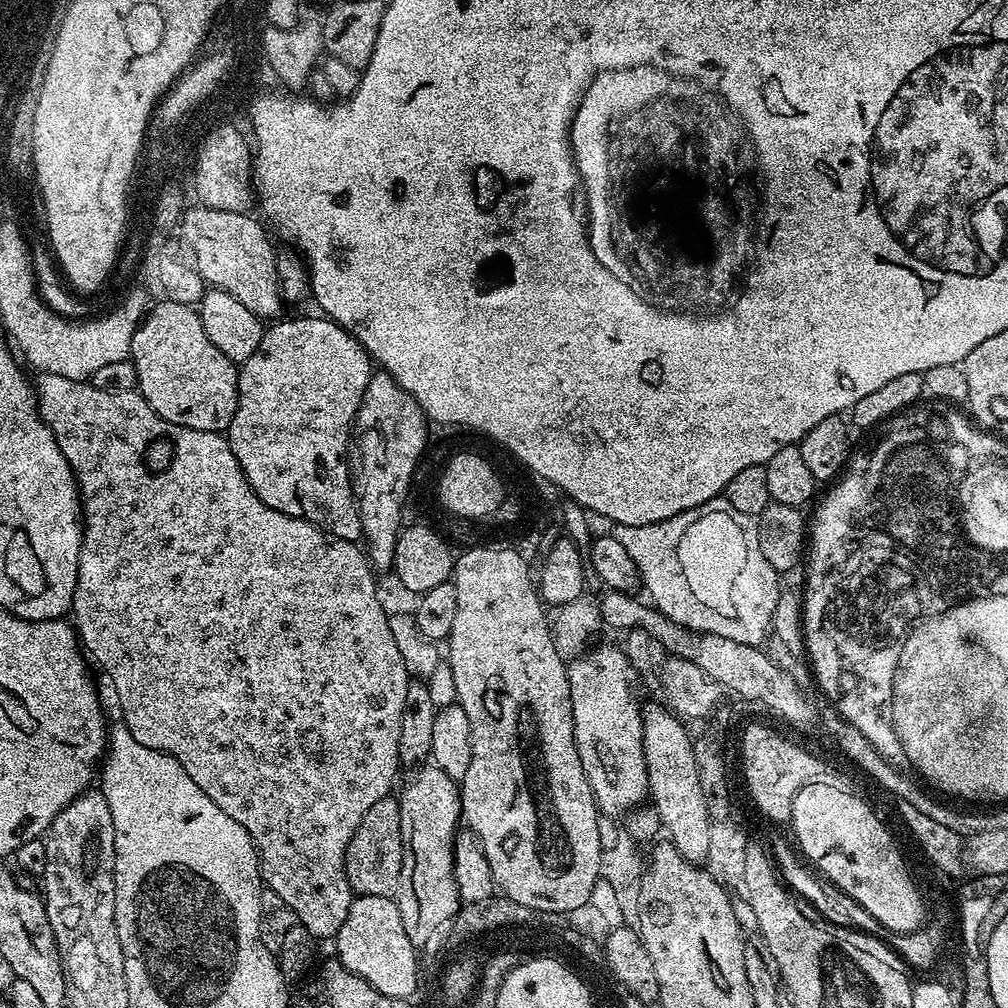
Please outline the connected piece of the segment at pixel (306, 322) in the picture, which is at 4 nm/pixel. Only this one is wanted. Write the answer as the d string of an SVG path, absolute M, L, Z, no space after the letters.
M315 315L302 316L298 320L280 318L265 327L264 337L258 342L258 350L254 350L254 354L250 354L250 358L246 358L239 365L238 406L234 410L234 418L228 427L226 439L229 446L234 450L234 458L238 458L250 486L258 494L258 498L262 498L262 502L266 502L266 506L270 506L282 514L290 514L294 518L309 520L312 524L316 524L319 528L330 533L331 536L356 542L362 536L360 509L354 491L354 476L350 471L350 464L348 468L348 460L344 455L348 452L348 439L351 436L353 439L354 436L356 415L360 409L360 403L364 401L366 386L374 371L374 361L353 333L341 328L340 325L335 324L333 320L327 319L323 315Z

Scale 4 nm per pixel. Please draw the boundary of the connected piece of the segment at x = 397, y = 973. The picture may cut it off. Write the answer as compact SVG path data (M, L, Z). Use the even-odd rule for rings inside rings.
M356 896L352 901L350 910L346 914L346 922L342 922L342 930L334 938L336 944L335 959L339 960L342 967L358 974L374 990L399 1000L411 997L417 991L415 972L418 963L417 949L412 946L407 937L406 929L402 924L402 914L393 898L370 898L369 896Z

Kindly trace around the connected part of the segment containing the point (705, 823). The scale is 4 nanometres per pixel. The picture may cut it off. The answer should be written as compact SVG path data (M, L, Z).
M663 703L660 704L650 704L648 706L646 704L641 711L644 761L647 762L649 795L651 801L654 800L652 804L665 833L668 832L669 834L667 836L669 841L688 861L700 864L707 859L710 850L709 830L712 819L704 794L702 794L698 770L696 770L696 744L694 740L691 740L685 728L687 725L671 709L668 709Z

